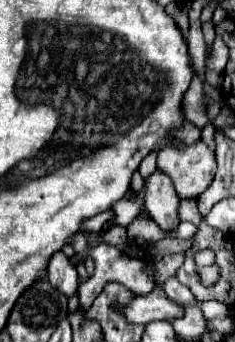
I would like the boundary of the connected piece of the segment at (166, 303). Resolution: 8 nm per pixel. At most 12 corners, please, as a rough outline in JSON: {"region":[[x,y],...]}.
{"region":[[156,287],[146,297],[112,305],[132,325],[172,321],[184,309]]}

